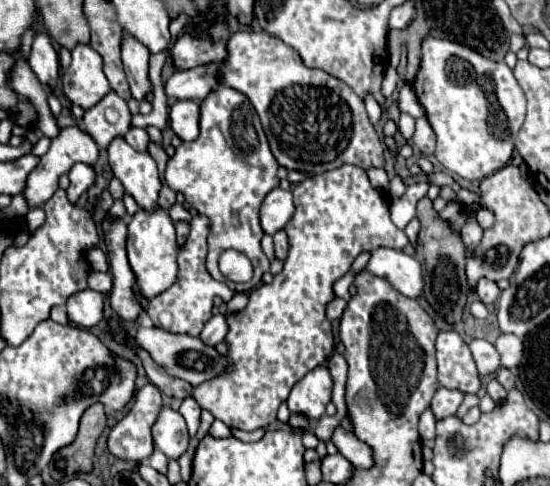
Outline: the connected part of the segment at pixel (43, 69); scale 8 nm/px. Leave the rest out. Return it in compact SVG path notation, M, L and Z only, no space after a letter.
M37 33L33 41L33 49L29 55L29 65L37 75L39 83L47 89L55 89L59 81L59 57L51 45L51 37L45 33Z

